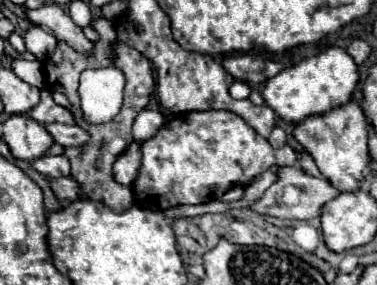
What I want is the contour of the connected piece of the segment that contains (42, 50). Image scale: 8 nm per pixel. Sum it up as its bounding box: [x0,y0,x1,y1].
[24,26,58,60]

